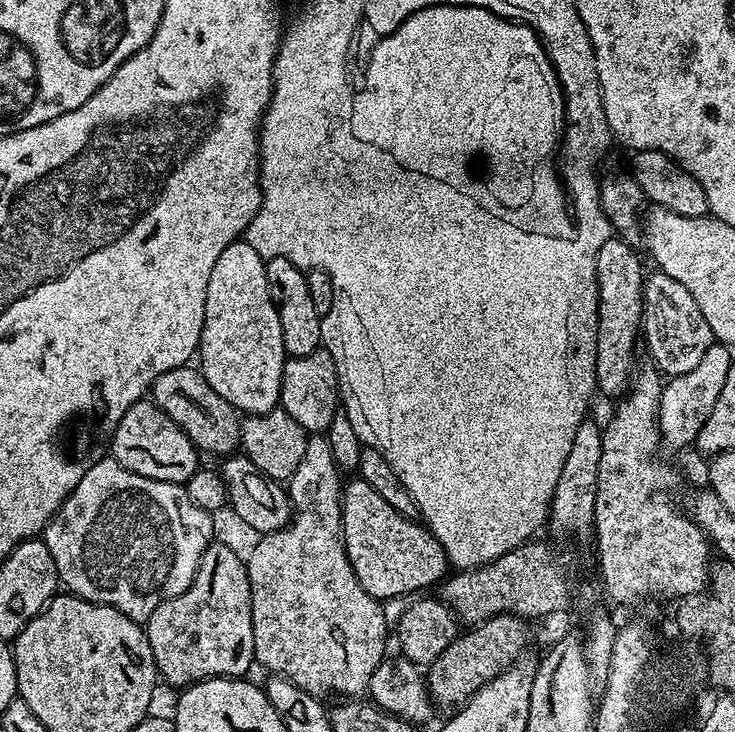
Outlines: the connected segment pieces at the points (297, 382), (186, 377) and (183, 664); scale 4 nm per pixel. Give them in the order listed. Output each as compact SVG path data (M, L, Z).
M315 348L305 356L294 356L284 361L282 370L282 386L280 387L279 407L283 408L298 426L302 426L309 434L327 433L330 422L334 422L334 414L341 407L340 379L334 366L334 358L327 348Z
M185 366L166 370L166 374L162 374L152 383L150 399L153 404L157 404L163 410L166 418L173 420L192 439L192 443L201 453L213 452L214 455L220 456L219 458L227 458L240 448L241 417L236 409L230 406L230 402L226 402L226 398L222 398L222 394L218 394L218 390L214 390L214 386L210 386L210 382L206 382L199 367Z
M213 542L204 549L196 576L190 586L172 600L162 602L146 622L150 650L156 659L156 671L176 690L183 690L199 680L212 680L215 676L244 678L249 675L248 667L253 667L254 626L252 625L252 595L248 566L243 555L239 556L228 544Z

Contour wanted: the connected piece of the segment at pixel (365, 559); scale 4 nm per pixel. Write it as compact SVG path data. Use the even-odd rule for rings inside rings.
M353 480L343 485L342 499L342 526L344 527L344 549L350 558L350 566L366 594L370 594L378 601L386 601L395 596L416 594L419 588L428 588L439 585L449 575L450 565L448 556L442 546L432 537L431 532L423 523L406 518L385 502L379 494L364 480Z

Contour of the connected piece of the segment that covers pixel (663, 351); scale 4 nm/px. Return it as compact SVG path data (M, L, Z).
M662 271L653 273L644 282L642 340L648 343L648 352L653 360L651 363L665 377L681 376L702 362L702 354L710 350L714 337L710 326L706 326L706 318L702 318L702 310L698 310L698 302L690 298L690 290Z

